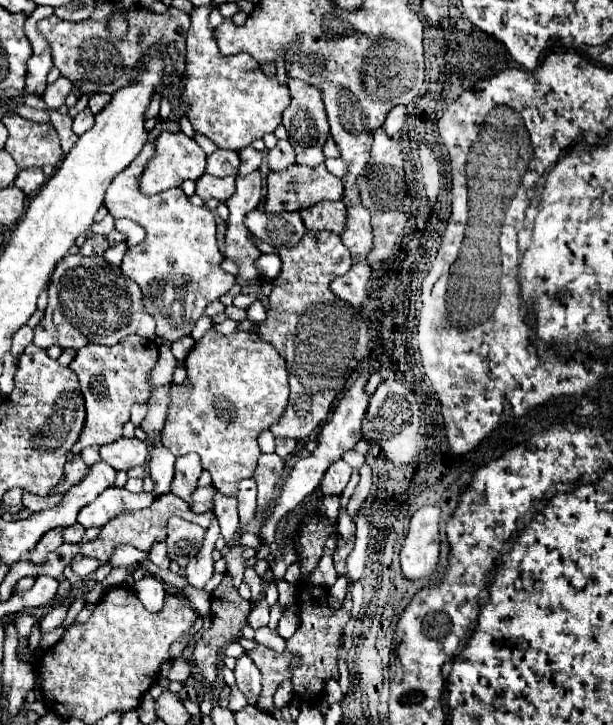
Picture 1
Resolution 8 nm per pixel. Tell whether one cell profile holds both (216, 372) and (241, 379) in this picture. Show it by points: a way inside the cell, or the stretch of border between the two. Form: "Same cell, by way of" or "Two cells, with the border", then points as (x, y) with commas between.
Same cell, by way of (226, 386)

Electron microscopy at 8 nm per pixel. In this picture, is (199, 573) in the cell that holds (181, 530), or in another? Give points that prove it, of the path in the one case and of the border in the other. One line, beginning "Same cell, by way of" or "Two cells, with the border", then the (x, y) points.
Two cells, with the border (185, 568), (188, 562), (196, 556), (197, 551), (200, 551), (201, 543), (204, 541), (205, 529)

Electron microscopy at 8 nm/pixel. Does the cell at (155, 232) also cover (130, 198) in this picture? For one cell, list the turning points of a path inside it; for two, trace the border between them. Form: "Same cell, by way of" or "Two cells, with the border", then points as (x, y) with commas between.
Same cell, by way of (142, 214)

